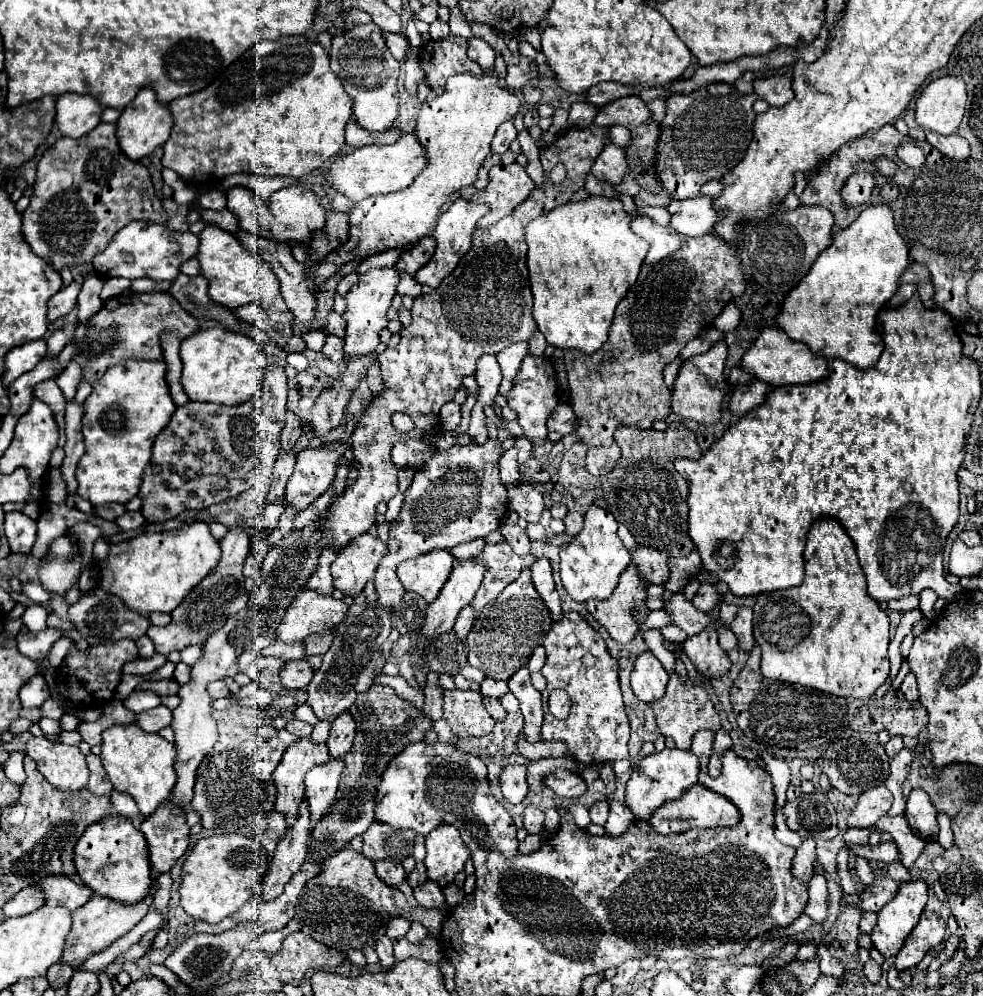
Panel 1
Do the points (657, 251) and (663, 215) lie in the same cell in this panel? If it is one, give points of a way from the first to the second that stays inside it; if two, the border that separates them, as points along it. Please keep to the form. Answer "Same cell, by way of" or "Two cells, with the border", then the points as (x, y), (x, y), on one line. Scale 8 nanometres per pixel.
Two cells, with the border (645, 263), (649, 246), (643, 238), (633, 233), (631, 221), (636, 216), (649, 216), (651, 220), (657, 222), (660, 226), (670, 225)

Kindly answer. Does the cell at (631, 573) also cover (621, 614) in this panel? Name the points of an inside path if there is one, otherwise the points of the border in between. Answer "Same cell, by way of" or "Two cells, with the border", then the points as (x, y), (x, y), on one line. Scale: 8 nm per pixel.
Same cell, by way of (618, 594)

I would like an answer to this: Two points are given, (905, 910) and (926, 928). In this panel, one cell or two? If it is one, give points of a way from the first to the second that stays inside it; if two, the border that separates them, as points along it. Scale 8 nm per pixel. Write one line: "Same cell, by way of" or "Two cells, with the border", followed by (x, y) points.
Two cells, with the border (895, 957), (898, 950), (903, 946), (908, 934), (916, 927), (921, 913), (925, 909)

